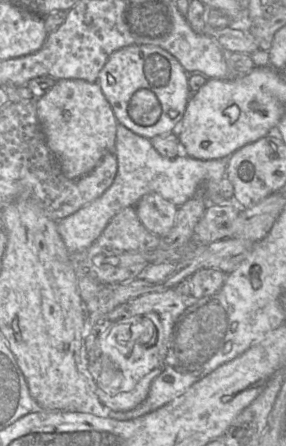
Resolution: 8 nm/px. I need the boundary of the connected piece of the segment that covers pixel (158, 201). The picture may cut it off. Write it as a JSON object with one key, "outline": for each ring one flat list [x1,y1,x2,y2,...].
{"outline":[[149,193,139,200,135,210,148,231,164,238,173,228,178,207,157,193]]}

